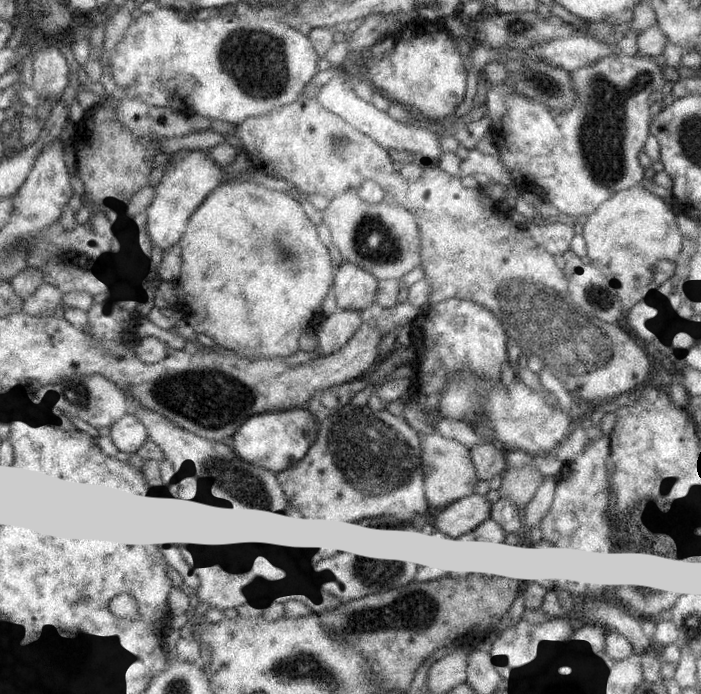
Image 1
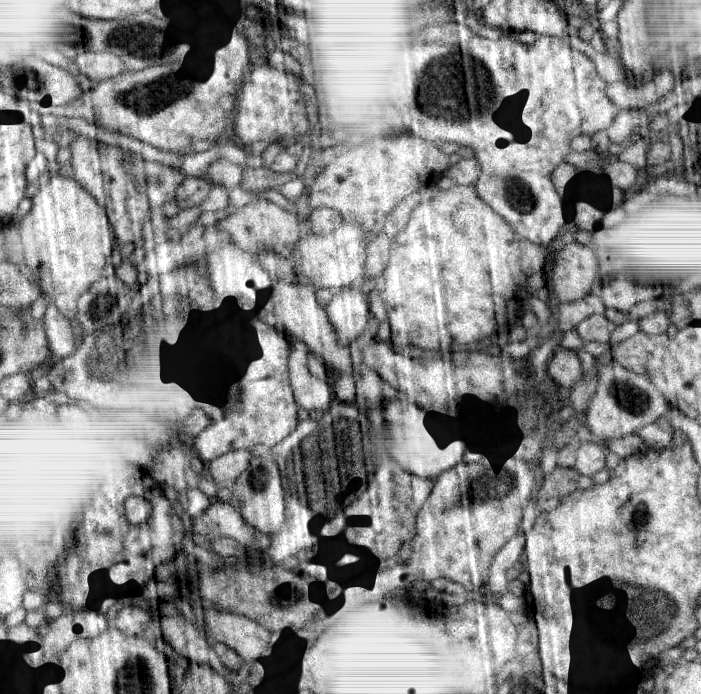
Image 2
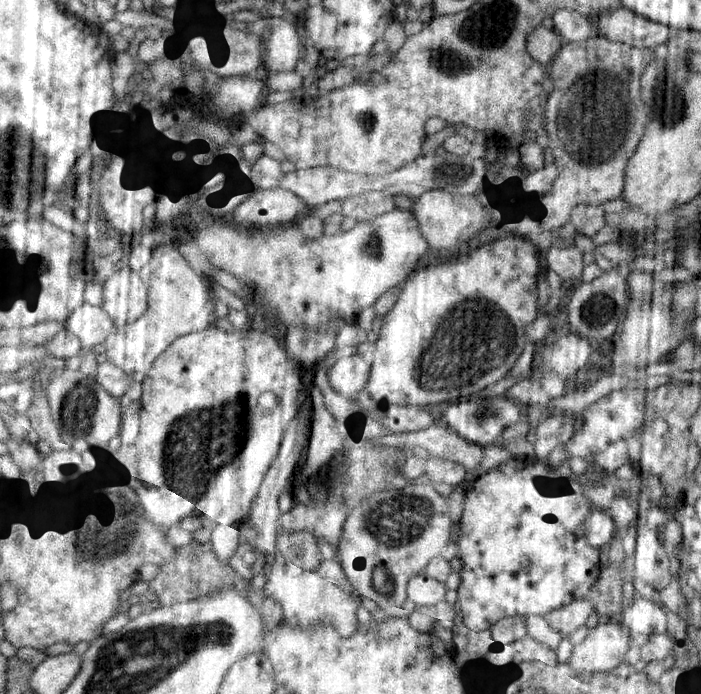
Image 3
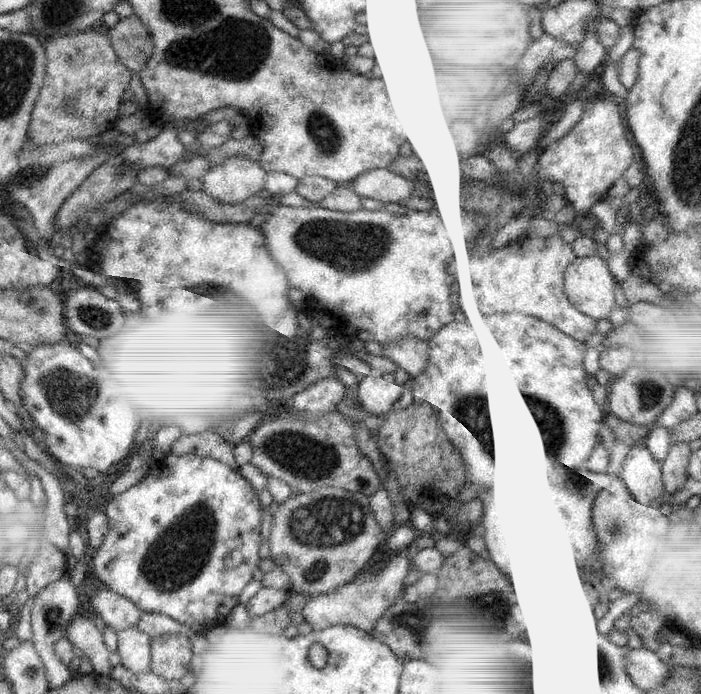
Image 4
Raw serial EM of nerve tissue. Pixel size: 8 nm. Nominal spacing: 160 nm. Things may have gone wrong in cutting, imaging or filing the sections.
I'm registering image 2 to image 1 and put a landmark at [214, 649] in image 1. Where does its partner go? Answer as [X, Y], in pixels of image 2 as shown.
[484, 634]

